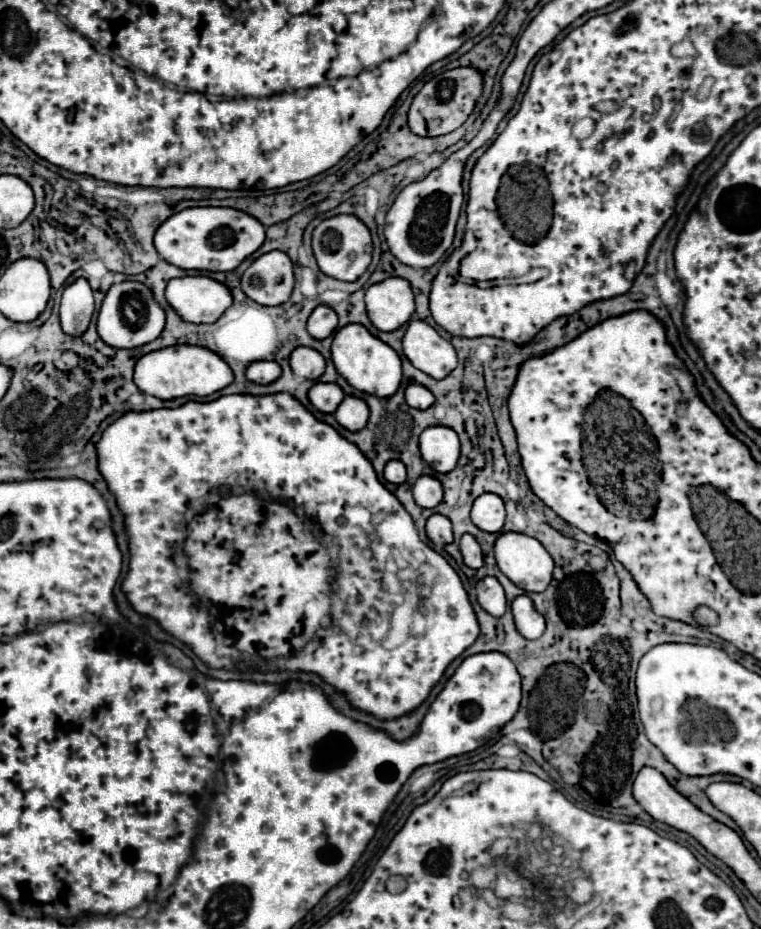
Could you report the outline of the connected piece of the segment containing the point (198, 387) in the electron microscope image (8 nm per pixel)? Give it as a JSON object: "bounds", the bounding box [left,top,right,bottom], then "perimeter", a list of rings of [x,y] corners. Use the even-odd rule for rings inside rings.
{"bounds":[133,346,233,400],"perimeter":[[[167,346],[149,352],[137,360],[133,382],[145,394],[171,400],[179,396],[209,396],[233,382],[233,372],[229,364],[215,352],[203,346]]]}

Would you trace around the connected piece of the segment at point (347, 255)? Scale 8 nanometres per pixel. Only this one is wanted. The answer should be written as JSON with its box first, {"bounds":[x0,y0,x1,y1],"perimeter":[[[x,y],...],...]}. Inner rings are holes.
{"bounds":[313,214,371,280],"perimeter":[[[339,214],[323,220],[313,230],[313,254],[321,268],[331,278],[337,280],[357,280],[371,262],[371,234],[369,228],[355,214]]]}

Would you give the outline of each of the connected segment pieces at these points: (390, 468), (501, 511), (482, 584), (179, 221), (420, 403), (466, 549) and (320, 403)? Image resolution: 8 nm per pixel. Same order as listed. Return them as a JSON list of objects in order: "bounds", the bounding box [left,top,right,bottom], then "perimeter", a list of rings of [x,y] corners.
[{"bounds":[385,460,407,484],"perimeter":[[[389,460],[385,466],[385,480],[393,484],[403,484],[407,480],[407,468],[401,460]]]},{"bounds":[471,494,505,532],"perimeter":[[[481,494],[471,510],[471,520],[485,532],[501,532],[505,524],[505,504],[497,494]]]},{"bounds":[477,576,507,616],"perimeter":[[[485,576],[477,582],[477,600],[491,616],[503,616],[507,608],[505,590],[495,576]]]},{"bounds":[155,208,265,270],"perimeter":[[[187,208],[167,218],[157,234],[155,248],[163,260],[183,270],[235,270],[247,256],[251,256],[265,240],[265,226],[251,214],[235,208]]]},{"bounds":[405,384,435,410],"perimeter":[[[409,384],[405,388],[405,400],[407,400],[407,404],[411,408],[425,410],[425,408],[429,408],[435,402],[435,396],[421,384]]]},{"bounds":[459,534,483,568],"perimeter":[[[463,534],[459,548],[461,548],[463,560],[469,568],[481,568],[483,566],[483,552],[481,552],[477,538],[473,538],[473,534]]]},{"bounds":[309,382,343,414],"perimeter":[[[315,382],[309,390],[309,400],[319,412],[333,414],[343,400],[343,390],[333,382]]]}]

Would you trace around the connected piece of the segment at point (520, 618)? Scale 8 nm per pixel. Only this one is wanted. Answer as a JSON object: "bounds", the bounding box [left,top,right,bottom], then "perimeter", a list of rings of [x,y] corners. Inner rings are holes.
{"bounds":[511,594,545,640],"perimeter":[[[525,594],[517,596],[511,604],[511,610],[513,610],[515,626],[525,638],[535,640],[545,632],[545,618],[543,618],[543,614],[539,614],[535,610],[529,596],[525,596]]]}

